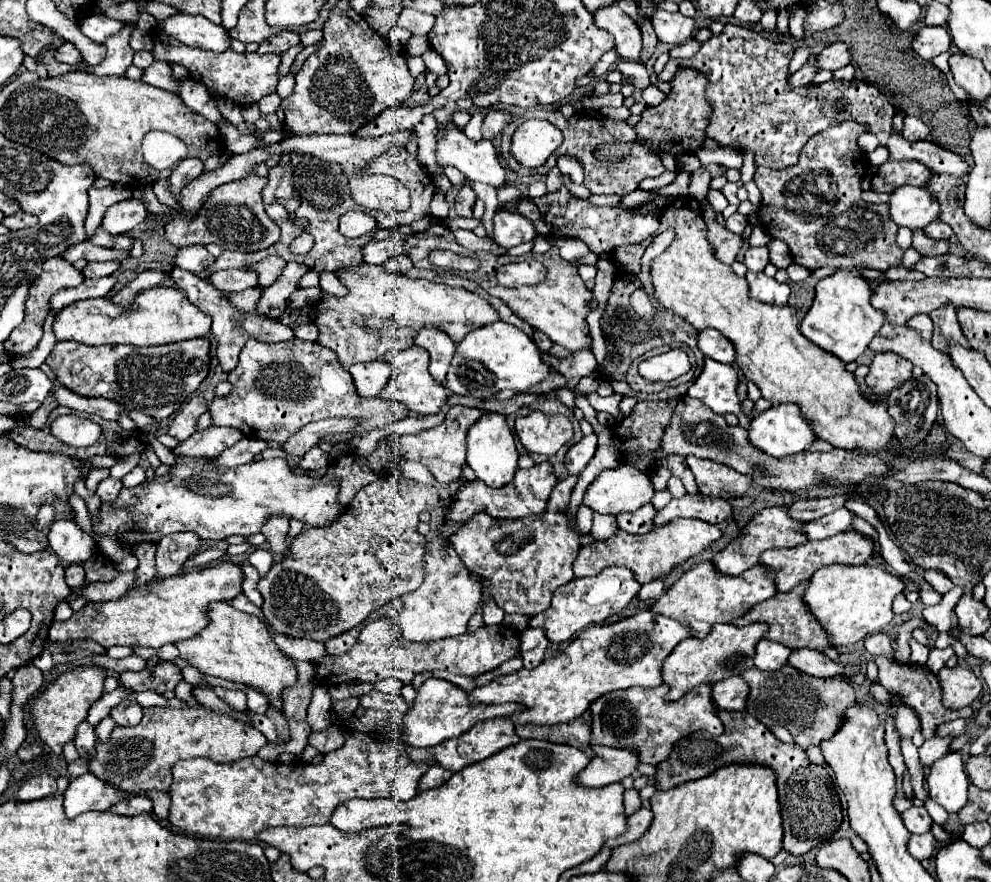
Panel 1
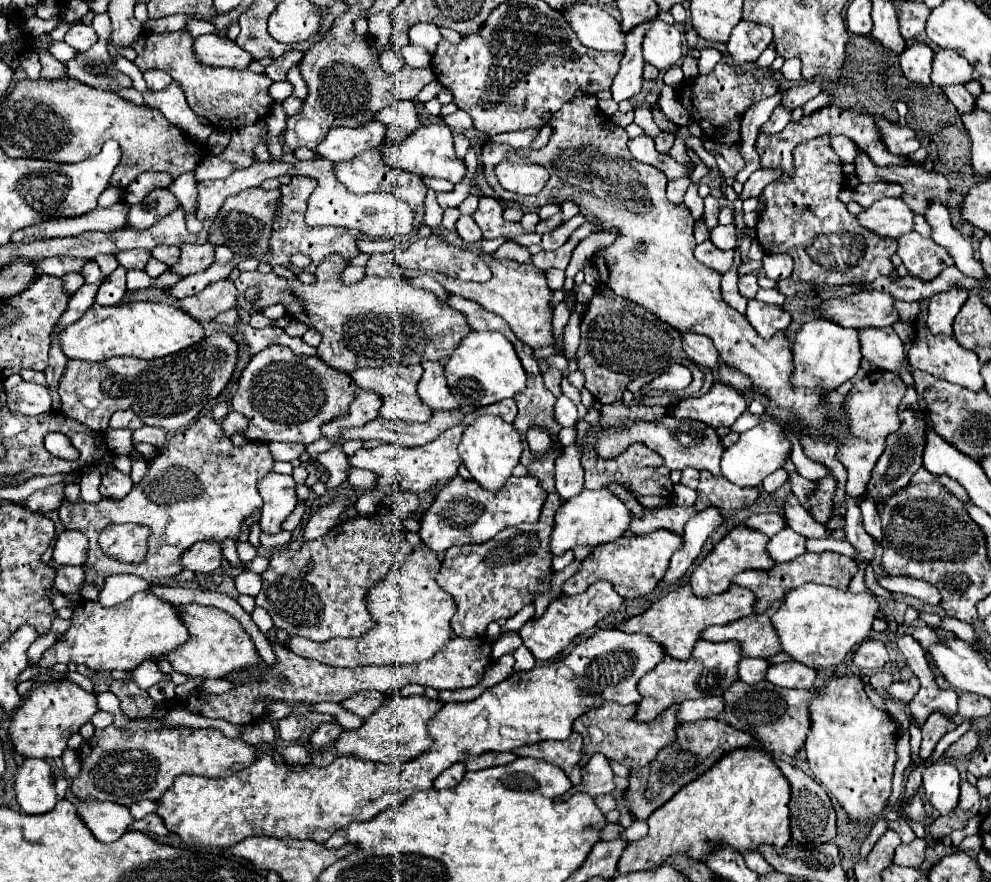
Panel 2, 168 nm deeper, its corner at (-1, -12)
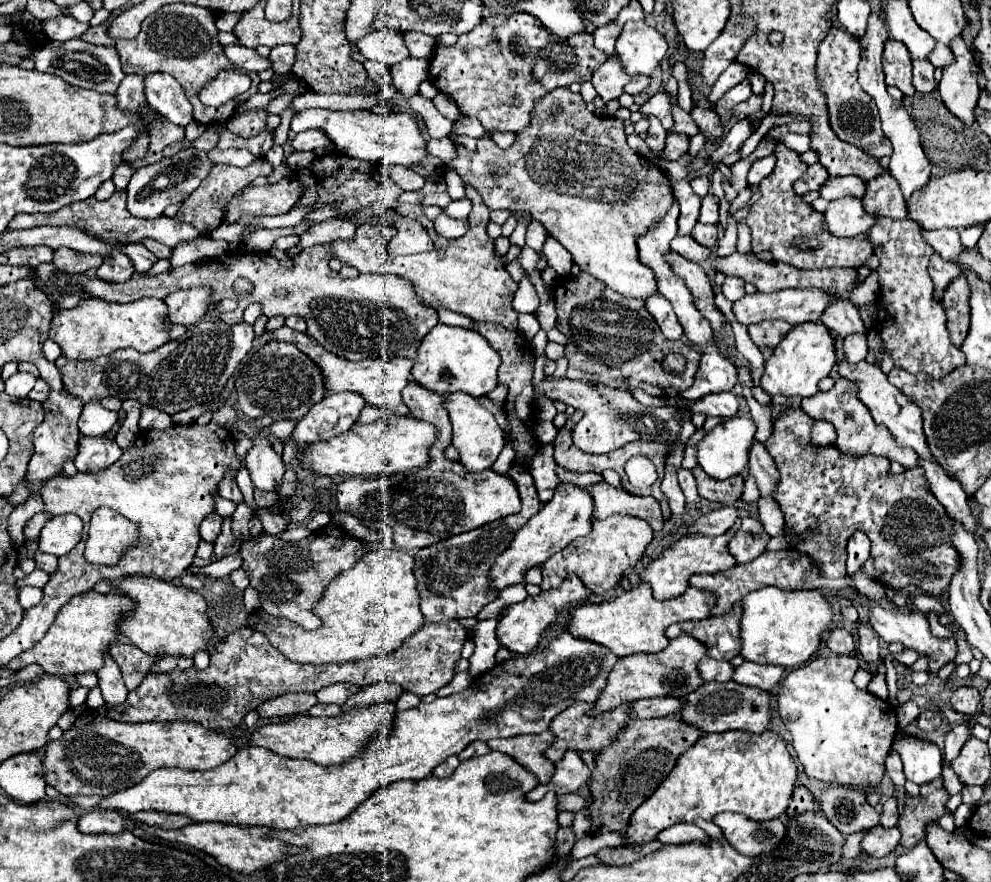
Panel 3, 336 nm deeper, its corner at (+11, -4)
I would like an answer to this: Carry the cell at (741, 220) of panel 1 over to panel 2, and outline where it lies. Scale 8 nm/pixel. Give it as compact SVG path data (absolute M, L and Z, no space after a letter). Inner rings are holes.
M733 224L717 226L711 230L711 242L721 250L733 250L737 244L737 232Z

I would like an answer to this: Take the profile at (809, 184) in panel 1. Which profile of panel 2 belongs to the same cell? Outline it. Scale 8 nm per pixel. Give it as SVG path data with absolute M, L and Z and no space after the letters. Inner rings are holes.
M829 136L813 138L803 144L799 144L793 152L793 164L795 174L791 174L791 180L779 180L769 184L763 190L763 196L767 200L765 212L759 214L757 222L757 240L763 246L765 252L787 252L791 254L795 268L791 278L797 282L813 282L813 284L829 284L829 286L841 286L851 282L873 282L879 276L891 276L895 272L891 264L891 254L897 250L895 238L881 238L857 224L857 218L847 210L845 204L837 200L839 192L843 190L843 172L841 172L841 160L835 156L835 152L829 146Z

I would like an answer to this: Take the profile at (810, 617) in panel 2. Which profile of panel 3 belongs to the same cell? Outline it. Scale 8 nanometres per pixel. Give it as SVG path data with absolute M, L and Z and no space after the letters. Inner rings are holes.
M777 586L755 590L743 598L741 656L759 664L779 664L785 668L803 666L819 650L823 634L831 630L833 614L833 606L819 590L783 590Z

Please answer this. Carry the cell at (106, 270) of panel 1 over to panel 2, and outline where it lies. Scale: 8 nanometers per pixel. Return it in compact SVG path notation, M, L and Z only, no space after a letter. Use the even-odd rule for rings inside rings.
M87 262L87 264L83 266L81 276L85 278L87 284L93 284L93 282L99 282L99 280L101 280L101 270L99 270L99 266L97 266L95 262Z

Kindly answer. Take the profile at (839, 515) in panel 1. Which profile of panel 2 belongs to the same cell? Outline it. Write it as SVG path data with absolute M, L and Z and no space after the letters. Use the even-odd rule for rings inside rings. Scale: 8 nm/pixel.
M783 528L767 542L767 554L771 556L771 560L775 560L775 564L789 562L805 552L807 552L805 538L799 536L797 532L793 532L791 528Z

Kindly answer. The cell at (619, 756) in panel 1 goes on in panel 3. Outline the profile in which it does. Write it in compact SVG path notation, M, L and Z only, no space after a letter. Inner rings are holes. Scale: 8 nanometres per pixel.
M577 750L565 752L563 760L555 764L555 776L551 778L549 784L539 786L527 794L529 800L539 800L545 792L557 792L557 794L567 794L567 792L577 792L581 786L585 786L591 778L591 770L585 766Z

